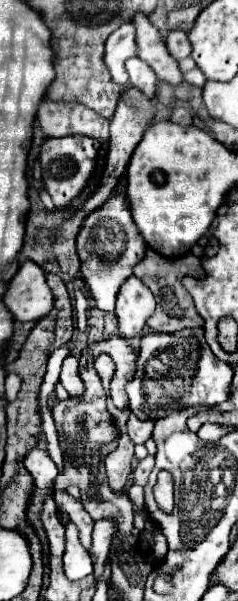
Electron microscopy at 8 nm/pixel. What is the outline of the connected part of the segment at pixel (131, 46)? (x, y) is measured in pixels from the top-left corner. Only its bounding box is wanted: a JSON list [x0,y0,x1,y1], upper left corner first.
[103,23,135,85]

